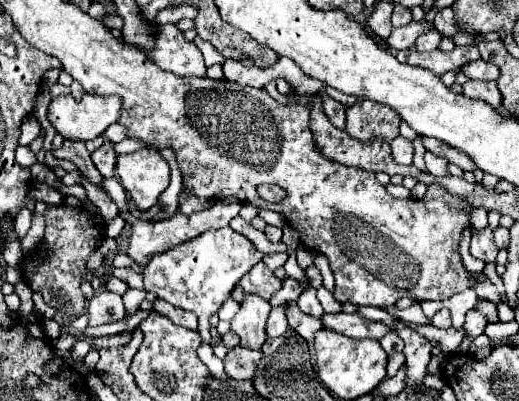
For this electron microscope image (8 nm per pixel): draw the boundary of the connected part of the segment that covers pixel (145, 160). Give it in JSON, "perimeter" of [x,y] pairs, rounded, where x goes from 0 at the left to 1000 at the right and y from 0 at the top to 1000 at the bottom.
{"perimeter":[[[270,372],[250,387],[227,387],[224,436],[254,506],[285,526],[324,466],[328,416],[301,372]]]}

